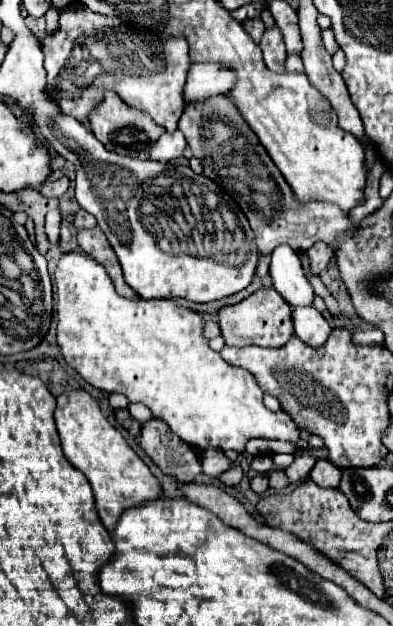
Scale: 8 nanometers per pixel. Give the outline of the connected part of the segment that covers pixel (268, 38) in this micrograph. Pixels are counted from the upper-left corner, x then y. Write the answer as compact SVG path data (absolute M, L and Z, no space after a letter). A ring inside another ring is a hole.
M277 26L273 28L267 28L263 38L261 38L261 50L263 50L263 62L265 66L271 70L271 72L279 72L283 74L285 72L285 58L287 58L287 52L285 52L285 42L283 42L283 36L281 36L281 30Z

